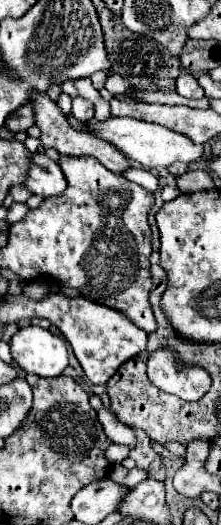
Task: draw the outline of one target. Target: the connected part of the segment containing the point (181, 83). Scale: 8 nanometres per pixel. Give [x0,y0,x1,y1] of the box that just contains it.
[176,73,204,99]

